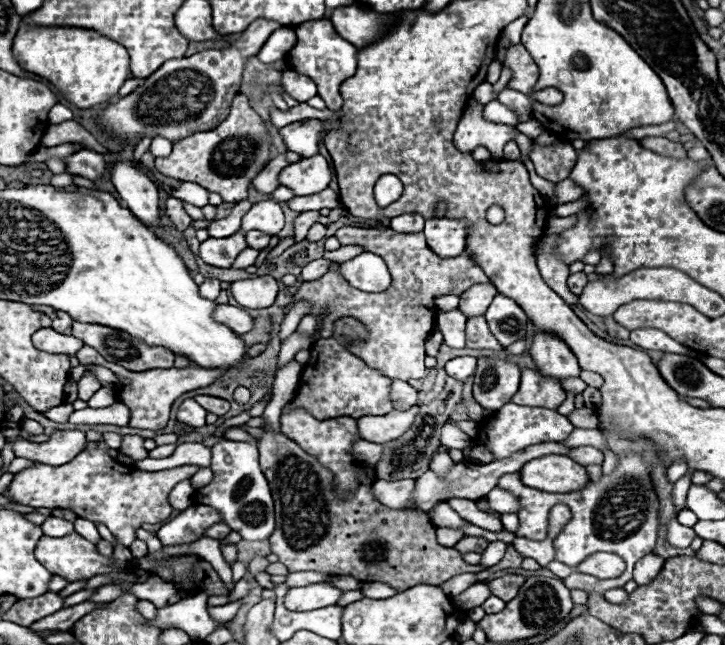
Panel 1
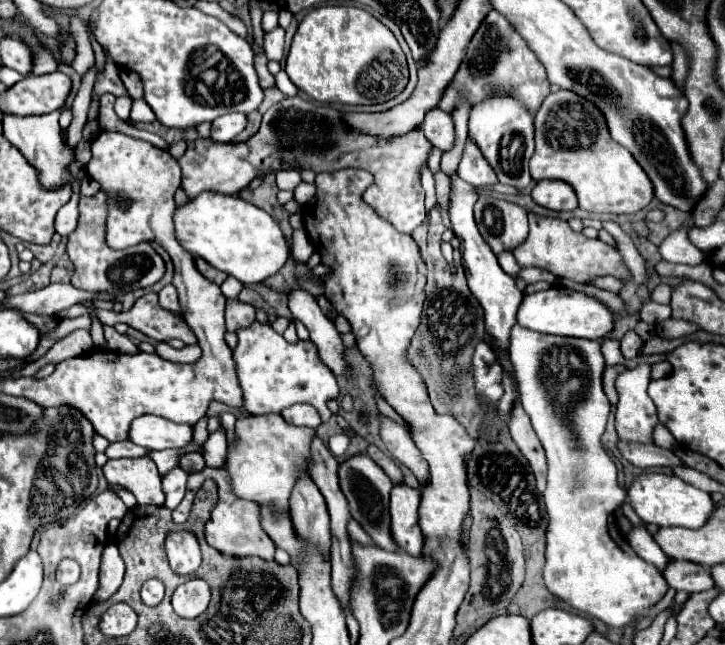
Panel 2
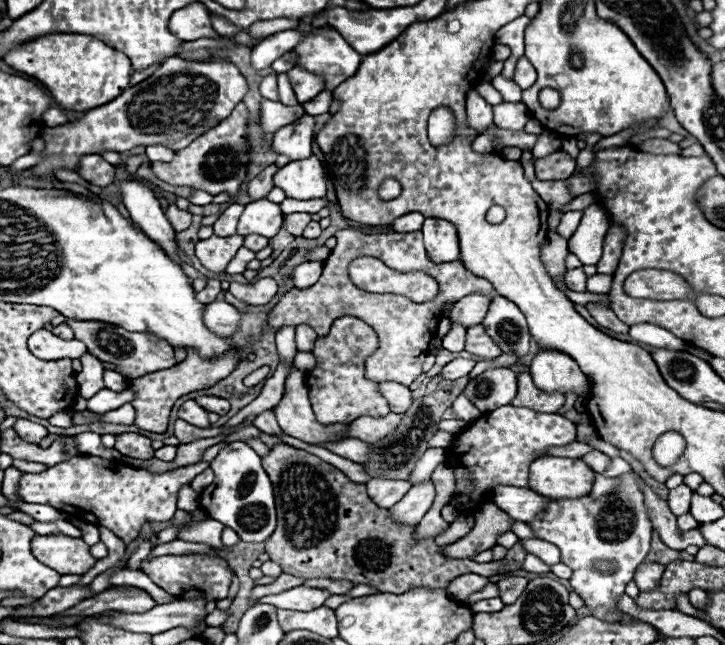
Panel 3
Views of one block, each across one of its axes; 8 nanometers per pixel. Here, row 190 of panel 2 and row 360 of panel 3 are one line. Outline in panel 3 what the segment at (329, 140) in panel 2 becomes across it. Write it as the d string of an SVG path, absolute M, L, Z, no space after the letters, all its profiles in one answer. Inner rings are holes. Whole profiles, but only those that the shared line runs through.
M346 228L346 230L338 230L334 236L336 236L338 244L332 250L330 258L326 260L326 270L322 272L322 278L310 288L304 288L304 290L294 288L294 290L286 292L286 296L282 296L282 300L270 312L268 326L272 326L274 330L280 330L282 326L288 326L288 324L298 326L298 324L306 322L318 332L318 336L326 336L336 318L356 316L356 318L364 320L378 334L378 350L370 358L366 358L366 376L370 380L376 380L376 382L394 380L394 382L402 382L402 384L410 386L420 374L424 374L422 364L424 364L424 358L428 352L428 344L430 344L432 336L436 334L436 326L442 318L442 304L456 302L458 298L464 298L466 294L472 294L472 292L490 294L490 298L494 298L492 284L486 278L480 278L480 276L472 274L470 270L466 270L460 260L446 262L446 264L434 264L424 250L420 232L366 234L362 230ZM362 254L370 254L370 256L382 260L386 266L390 266L396 272L430 274L438 282L436 298L428 300L424 304L418 304L418 302L410 302L408 298L404 298L400 294L370 294L370 292L358 290L350 282L346 270L348 270L348 264ZM186 350L186 352L188 352L188 358L180 364L172 366L170 370L158 370L158 372L144 374L142 378L130 378L130 390L134 390L134 398L130 404L136 408L134 426L138 426L142 430L150 430L150 432L166 432L170 410L180 396L194 392L194 390L204 390L204 388L214 386L218 380L226 378L240 362L238 350L232 350L218 360L202 360L196 354L196 350Z

